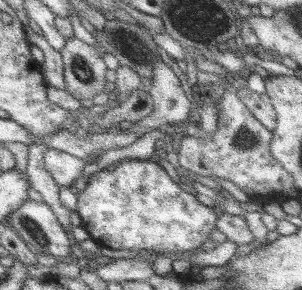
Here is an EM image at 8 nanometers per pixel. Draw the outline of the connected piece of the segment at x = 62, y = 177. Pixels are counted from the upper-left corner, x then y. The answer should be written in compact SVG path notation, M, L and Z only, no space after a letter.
M55 149L45 151L43 163L59 187L69 187L82 174L86 165L81 159Z

